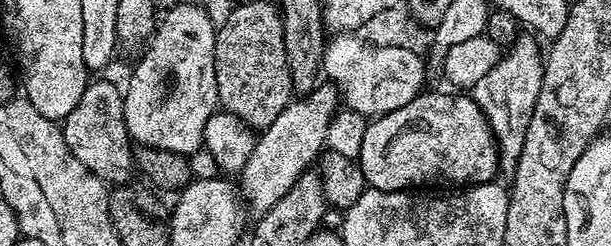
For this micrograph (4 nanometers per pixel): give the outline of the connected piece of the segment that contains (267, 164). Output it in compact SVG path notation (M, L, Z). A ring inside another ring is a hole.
M332 82L318 83L304 98L294 99L271 126L267 126L253 143L251 158L239 173L239 192L248 211L260 214L271 210L303 173L310 171L309 164L322 155L328 138L328 127L339 111L339 88Z

